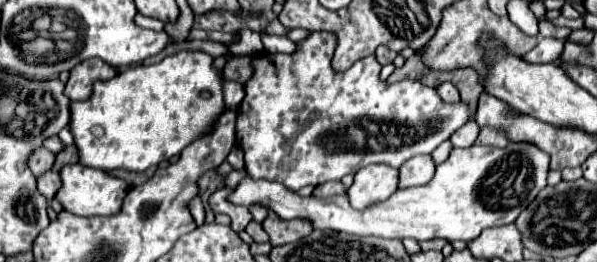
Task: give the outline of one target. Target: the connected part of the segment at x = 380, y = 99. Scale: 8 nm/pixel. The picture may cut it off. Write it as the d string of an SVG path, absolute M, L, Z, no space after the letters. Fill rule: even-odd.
M316 31L310 33L308 39L296 43L296 51L292 55L268 51L252 55L252 77L244 83L246 97L238 107L236 119L236 145L244 151L244 163L250 177L276 181L292 191L298 191L304 185L316 187L326 181L338 181L370 163L386 163L398 169L416 155L430 155L470 119L468 103L458 101L450 105L438 97L436 89L426 87L416 79L388 85L380 79L382 65L374 55L356 61L344 73L334 73L330 67L334 49L336 35ZM432 121L436 121L434 129L426 129L422 125Z

